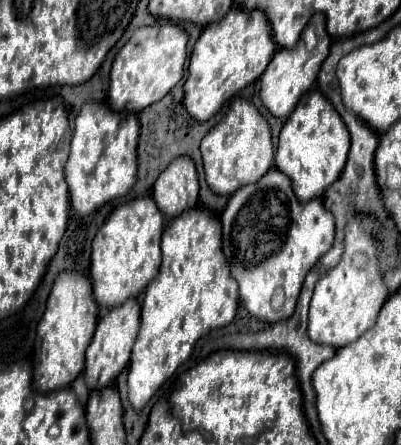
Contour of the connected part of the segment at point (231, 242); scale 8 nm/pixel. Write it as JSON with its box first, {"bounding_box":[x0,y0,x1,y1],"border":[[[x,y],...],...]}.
{"bounding_box":[222,168,334,322],"border":[[[272,168],[262,180],[242,186],[232,194],[222,212],[222,250],[226,254],[230,274],[238,282],[240,302],[246,310],[262,322],[280,322],[292,316],[296,300],[306,274],[318,264],[318,260],[332,248],[334,242],[334,214],[324,206],[322,198],[300,202],[294,196],[290,180],[280,170]]]}

